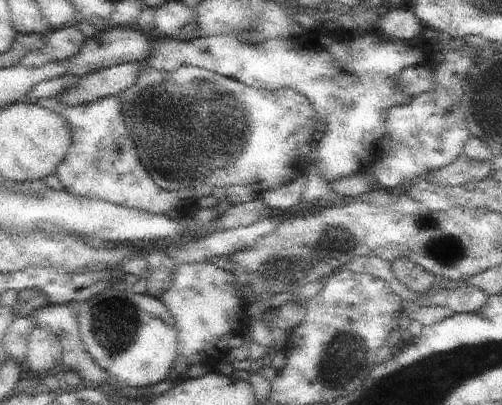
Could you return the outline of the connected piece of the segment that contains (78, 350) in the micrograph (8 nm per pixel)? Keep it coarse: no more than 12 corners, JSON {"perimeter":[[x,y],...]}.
{"perimeter":[[79,302],[35,309],[36,325],[52,330],[61,361],[91,386],[107,371],[88,353],[79,330]]}

